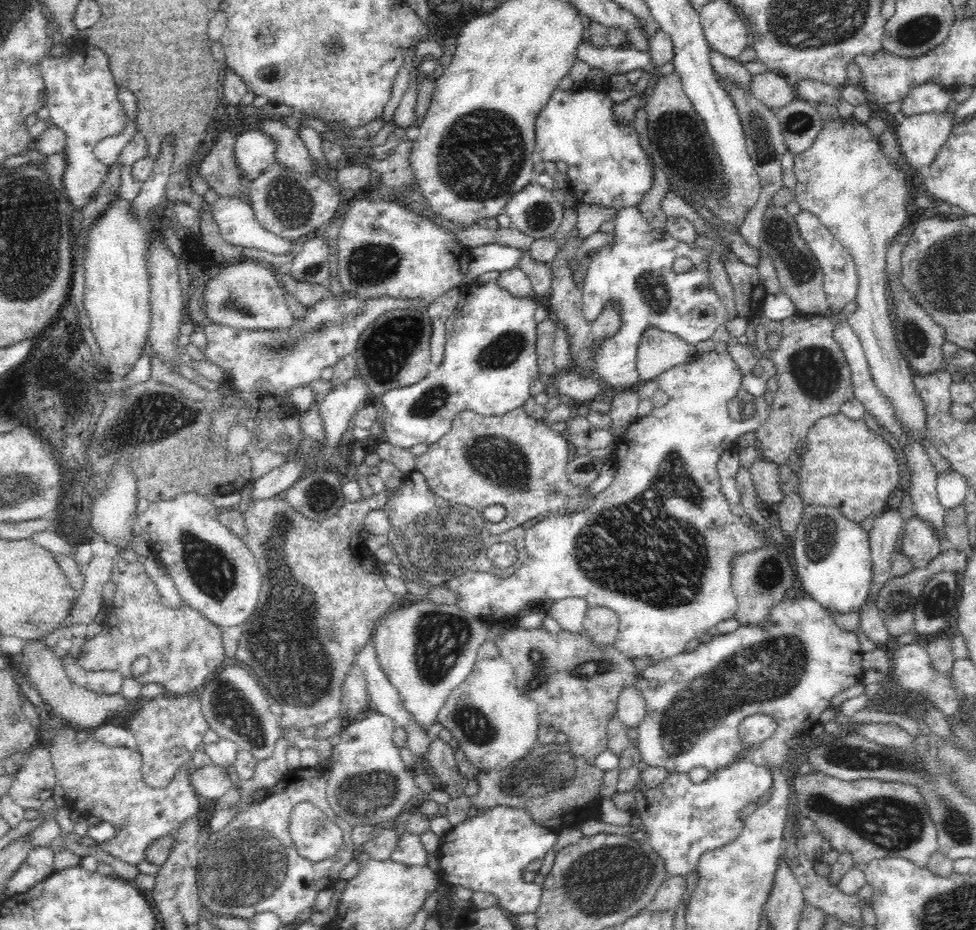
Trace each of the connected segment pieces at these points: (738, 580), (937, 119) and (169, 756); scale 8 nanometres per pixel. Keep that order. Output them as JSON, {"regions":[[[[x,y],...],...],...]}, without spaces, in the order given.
{"regions":[[[[780,545],[760,546],[756,550],[736,554],[731,562],[732,588],[738,603],[735,618],[742,624],[764,622],[772,606],[786,596],[786,591],[794,586],[794,570],[790,566],[788,553]]],[[[947,110],[934,114],[909,115],[895,128],[902,156],[914,170],[932,164],[954,128],[952,116],[955,114],[949,115]]],[[[198,694],[169,695],[145,699],[130,718],[129,729],[142,759],[142,773],[147,786],[165,788],[180,766],[192,769],[192,756],[210,725],[201,709]]]]}

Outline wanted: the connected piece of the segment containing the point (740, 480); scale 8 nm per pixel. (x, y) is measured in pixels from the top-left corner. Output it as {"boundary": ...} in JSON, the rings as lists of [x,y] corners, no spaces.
{"boundary":[[[740,465],[738,474],[736,474],[736,487],[740,493],[740,503],[744,507],[745,515],[755,521],[760,530],[770,533],[777,523],[773,523],[768,518],[765,518],[758,510],[757,493],[751,479],[750,470],[742,465]]]}

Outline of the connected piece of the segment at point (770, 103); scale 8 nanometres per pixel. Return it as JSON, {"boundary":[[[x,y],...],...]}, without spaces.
{"boundary":[[[776,73],[754,74],[749,88],[763,104],[776,111],[788,106],[792,100],[797,99],[794,86]]]}

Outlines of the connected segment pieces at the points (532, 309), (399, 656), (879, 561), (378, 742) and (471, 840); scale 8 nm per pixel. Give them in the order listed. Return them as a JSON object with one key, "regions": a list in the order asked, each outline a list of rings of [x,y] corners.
{"regions":[[[[497,281],[475,282],[461,287],[458,306],[445,325],[445,350],[442,364],[412,386],[397,388],[381,395],[380,404],[386,408],[383,417],[385,442],[398,448],[410,449],[418,444],[439,442],[451,429],[452,422],[461,410],[474,411],[482,416],[508,414],[524,406],[531,396],[534,380],[542,378],[537,364],[536,338],[538,324],[534,318],[538,304],[533,296],[518,299],[504,290]]],[[[420,600],[410,606],[401,607],[397,606],[392,610],[388,611],[384,616],[381,616],[377,621],[377,626],[373,632],[373,643],[376,649],[377,659],[379,665],[382,667],[384,674],[389,678],[389,681],[396,687],[399,692],[401,704],[404,705],[404,709],[408,710],[408,713],[412,715],[412,720],[416,721],[417,728],[426,729],[428,726],[436,722],[439,710],[442,705],[446,702],[449,692],[452,692],[459,684],[462,684],[466,677],[472,672],[473,666],[477,660],[477,652],[484,644],[484,640],[488,638],[488,629],[482,625],[482,620],[477,617],[470,616],[468,612],[464,612],[458,605],[440,604],[436,602],[430,602],[429,600]]],[[[889,509],[875,518],[872,529],[869,531],[869,543],[873,560],[872,585],[866,601],[876,602],[884,584],[894,576],[891,573],[892,552],[900,546],[903,524],[906,520],[898,509]]],[[[371,708],[358,722],[344,725],[340,741],[333,746],[333,766],[329,774],[327,797],[335,814],[352,828],[359,825],[395,823],[402,810],[427,798],[400,757],[397,724]]],[[[494,806],[488,807],[482,814],[472,816],[460,822],[444,836],[444,844],[440,848],[440,874],[445,884],[452,889],[470,889],[478,892],[488,892],[498,899],[497,906],[508,914],[532,914],[539,908],[542,887],[533,882],[522,879],[523,870],[534,860],[542,859],[557,843],[557,833],[547,827],[542,827],[532,821],[528,812],[516,807]]]]}

